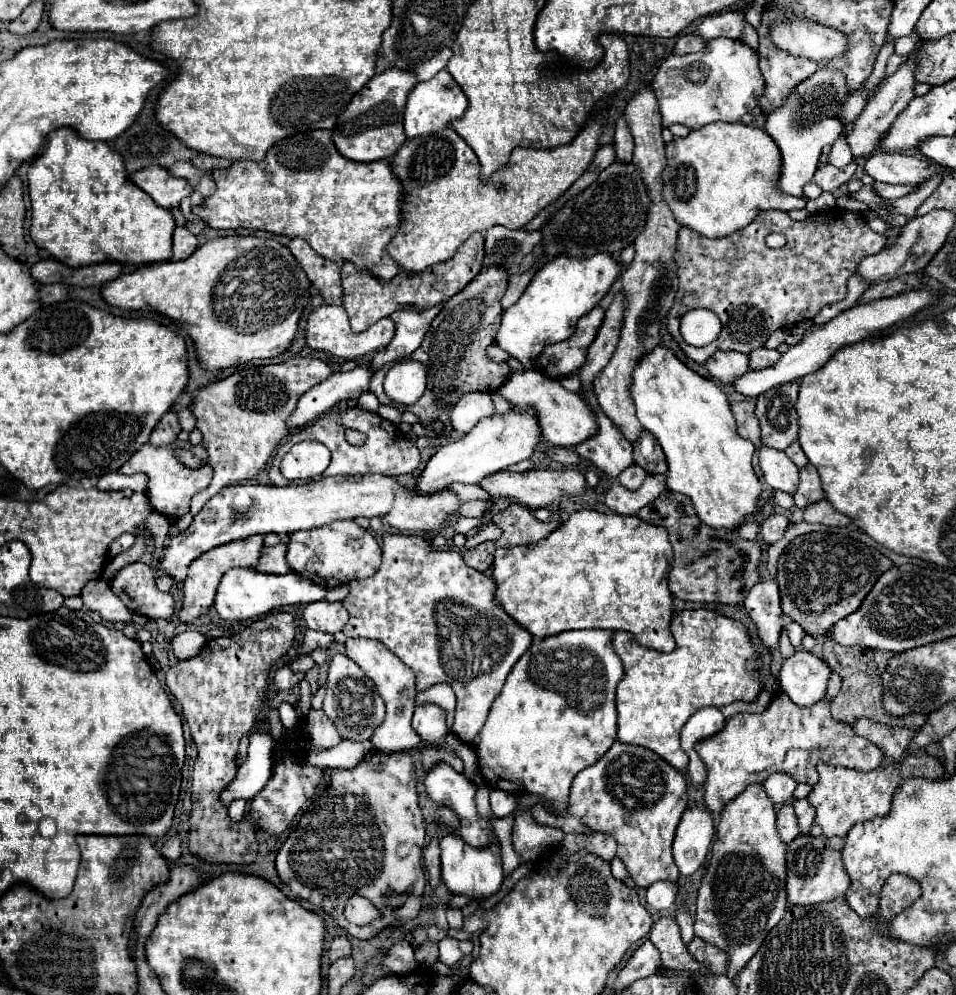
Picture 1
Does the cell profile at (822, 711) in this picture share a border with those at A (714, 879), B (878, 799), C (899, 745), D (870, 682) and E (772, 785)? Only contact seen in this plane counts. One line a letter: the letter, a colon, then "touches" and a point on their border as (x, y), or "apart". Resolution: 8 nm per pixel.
A: touches (738, 794)
B: touches (840, 766)
C: touches (867, 739)
D: touches (834, 698)
E: touches (783, 772)

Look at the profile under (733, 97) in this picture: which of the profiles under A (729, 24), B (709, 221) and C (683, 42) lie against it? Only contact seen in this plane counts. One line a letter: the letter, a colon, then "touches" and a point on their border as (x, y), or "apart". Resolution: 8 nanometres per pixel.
A: touches (723, 36)
B: touches (714, 122)
C: touches (690, 52)

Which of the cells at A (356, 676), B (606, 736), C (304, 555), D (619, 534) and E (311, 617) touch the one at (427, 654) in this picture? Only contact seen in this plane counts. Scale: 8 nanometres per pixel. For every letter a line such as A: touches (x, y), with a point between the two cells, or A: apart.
A: apart
B: touches (500, 690)
C: touches (376, 570)
D: touches (506, 612)
E: touches (348, 615)

